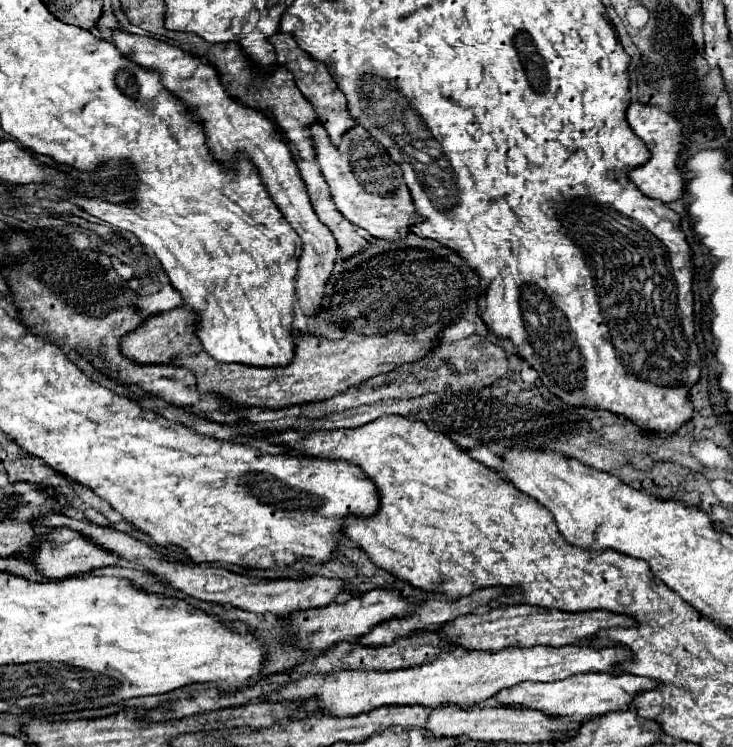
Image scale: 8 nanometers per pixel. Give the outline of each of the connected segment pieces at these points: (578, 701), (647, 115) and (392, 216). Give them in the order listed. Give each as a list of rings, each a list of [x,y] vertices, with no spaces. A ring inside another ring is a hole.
[[[584,672],[556,682],[522,682],[520,686],[512,686],[508,690],[496,692],[494,702],[498,706],[524,706],[524,708],[540,710],[550,718],[562,716],[562,718],[572,718],[574,722],[582,722],[590,716],[600,716],[614,710],[628,710],[636,694],[654,688],[658,688],[658,682],[652,678],[642,678],[634,674]]]
[[[638,102],[630,104],[630,108],[626,112],[626,118],[628,118],[630,128],[634,128],[634,134],[652,152],[652,158],[644,166],[634,168],[630,172],[630,180],[640,188],[640,192],[644,192],[650,198],[662,200],[666,204],[678,200],[684,192],[684,176],[682,176],[682,170],[676,164],[680,154],[682,154],[682,148],[684,148],[684,140],[682,140],[684,124],[678,122],[674,116],[662,112],[656,106],[646,106],[646,104],[638,104]]]
[[[314,124],[310,132],[322,176],[330,186],[338,210],[350,222],[364,228],[374,238],[402,240],[412,232],[412,226],[416,222],[424,220],[414,212],[412,196],[402,178],[400,166],[392,162],[384,146],[380,146],[380,142],[376,142],[376,138],[372,138],[368,130],[364,130],[364,126],[354,126],[352,130],[348,130],[338,148],[330,142],[322,124]]]

